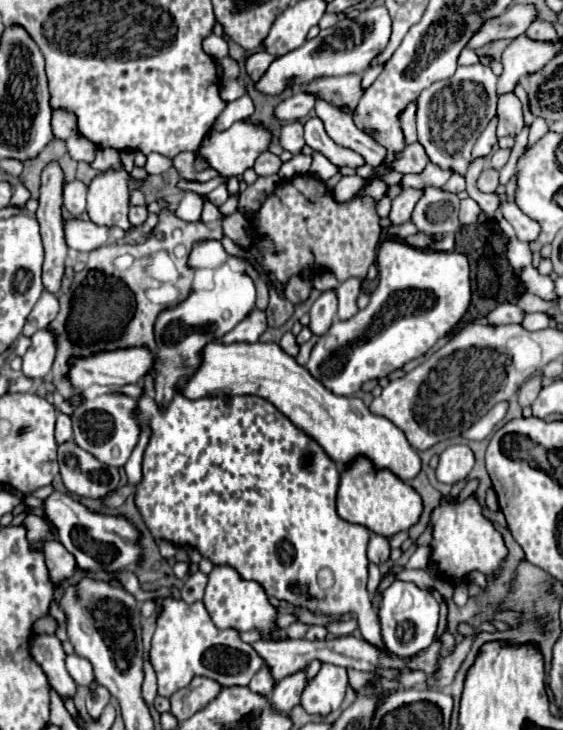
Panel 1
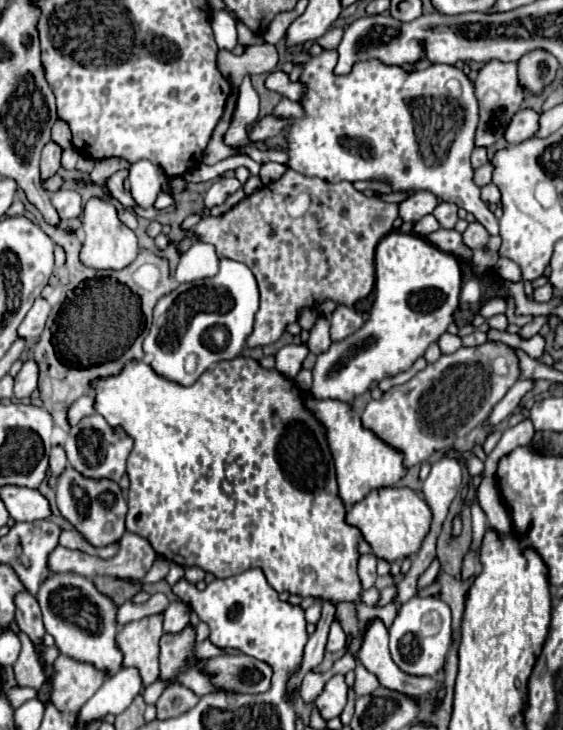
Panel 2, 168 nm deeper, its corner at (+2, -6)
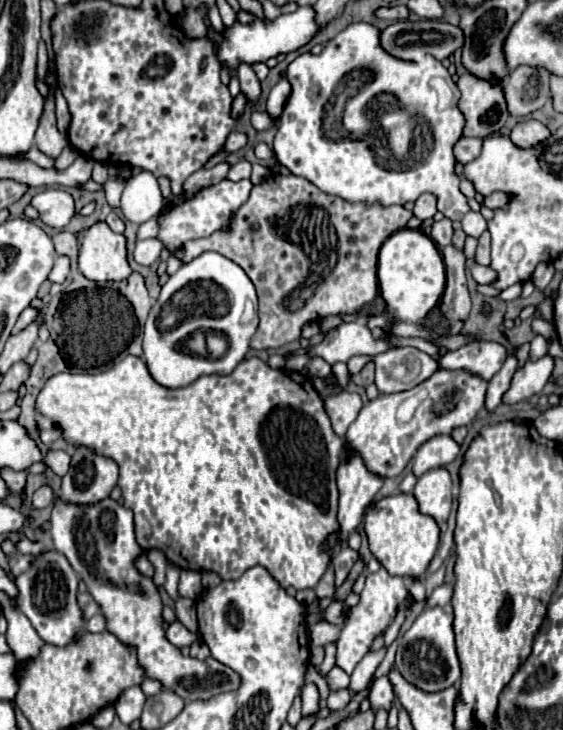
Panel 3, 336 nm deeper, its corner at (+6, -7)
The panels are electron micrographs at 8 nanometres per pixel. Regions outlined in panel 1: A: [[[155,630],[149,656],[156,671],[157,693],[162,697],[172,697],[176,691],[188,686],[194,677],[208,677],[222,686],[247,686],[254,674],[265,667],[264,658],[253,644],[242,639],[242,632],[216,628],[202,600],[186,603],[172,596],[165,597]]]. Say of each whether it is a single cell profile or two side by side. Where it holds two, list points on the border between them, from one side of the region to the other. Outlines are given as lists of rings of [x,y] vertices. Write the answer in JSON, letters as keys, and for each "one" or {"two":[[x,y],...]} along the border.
{"A":"one"}

